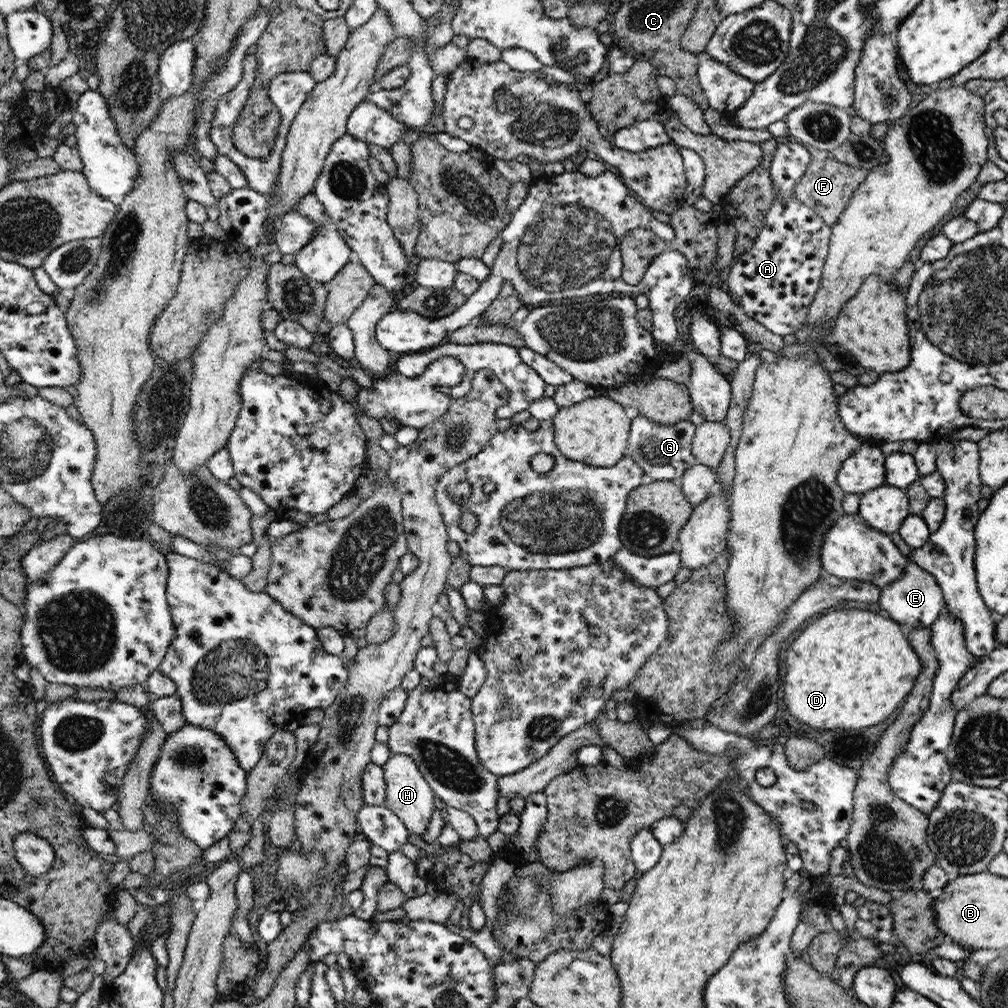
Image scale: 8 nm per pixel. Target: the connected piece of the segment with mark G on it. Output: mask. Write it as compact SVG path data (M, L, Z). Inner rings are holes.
M636 416L631 420L631 432L627 440L627 454L643 468L652 480L679 480L684 471L696 465L699 460L692 452L692 439L696 426L690 420L682 420L677 424L656 424L644 416Z

